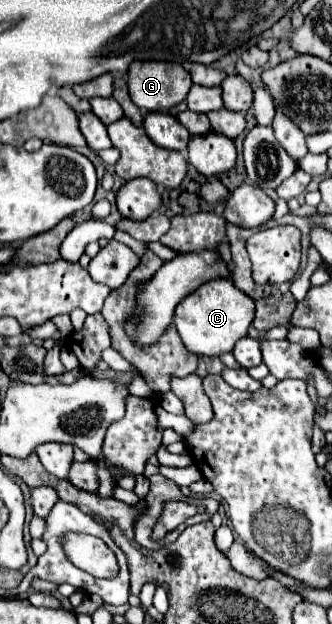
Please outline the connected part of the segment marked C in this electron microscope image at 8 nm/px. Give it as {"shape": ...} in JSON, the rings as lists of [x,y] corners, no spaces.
{"shape":[[[214,278],[206,284],[202,284],[198,290],[194,290],[190,296],[186,296],[176,306],[176,312],[174,312],[174,326],[178,328],[182,342],[186,344],[186,348],[192,354],[198,354],[198,356],[222,356],[226,352],[232,352],[234,344],[248,334],[248,326],[252,324],[252,320],[254,320],[252,298],[248,298],[244,292],[240,292],[230,278]]]}

